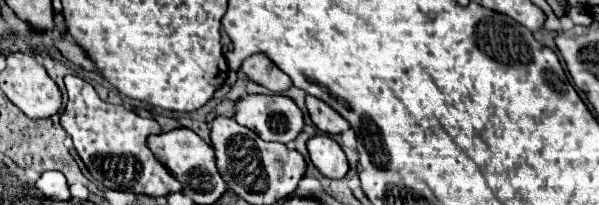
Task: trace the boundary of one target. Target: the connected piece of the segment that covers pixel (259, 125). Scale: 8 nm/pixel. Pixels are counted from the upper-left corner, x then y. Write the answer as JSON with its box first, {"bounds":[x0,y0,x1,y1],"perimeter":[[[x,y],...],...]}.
{"bounds":[235,95,303,143],"perimeter":[[[245,95],[235,101],[235,121],[253,129],[265,141],[289,143],[303,129],[303,113],[287,95]]]}

